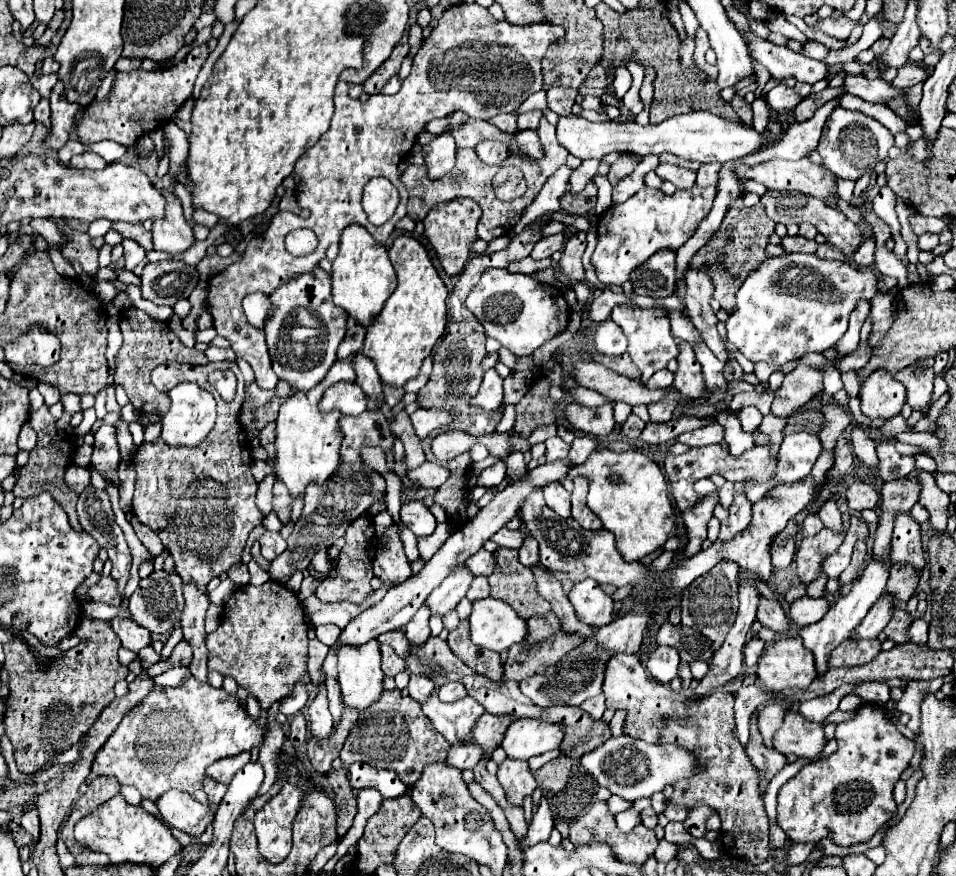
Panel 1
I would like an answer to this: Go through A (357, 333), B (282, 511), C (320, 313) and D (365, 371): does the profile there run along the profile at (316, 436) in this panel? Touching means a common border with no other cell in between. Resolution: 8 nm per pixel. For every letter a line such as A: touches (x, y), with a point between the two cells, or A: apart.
A: touches (344, 359)
B: touches (286, 488)
C: touches (319, 382)
D: touches (352, 368)

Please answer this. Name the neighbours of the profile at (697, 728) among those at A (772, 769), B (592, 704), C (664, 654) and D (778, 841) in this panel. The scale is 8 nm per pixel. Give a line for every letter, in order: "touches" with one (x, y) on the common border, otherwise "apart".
A: touches (756, 772)
B: touches (604, 700)
C: touches (652, 677)
D: touches (768, 840)

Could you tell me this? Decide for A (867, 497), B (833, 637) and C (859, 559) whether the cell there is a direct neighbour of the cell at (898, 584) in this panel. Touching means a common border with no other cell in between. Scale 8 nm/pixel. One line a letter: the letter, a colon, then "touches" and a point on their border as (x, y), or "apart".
A: apart
B: touches (887, 579)
C: apart

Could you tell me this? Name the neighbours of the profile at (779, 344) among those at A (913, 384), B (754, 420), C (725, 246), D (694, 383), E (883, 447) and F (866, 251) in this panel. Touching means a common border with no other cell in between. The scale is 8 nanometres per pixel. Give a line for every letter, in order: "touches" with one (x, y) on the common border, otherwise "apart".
A: apart
B: apart
C: touches (742, 283)
D: apart
E: apart
F: touches (860, 266)

